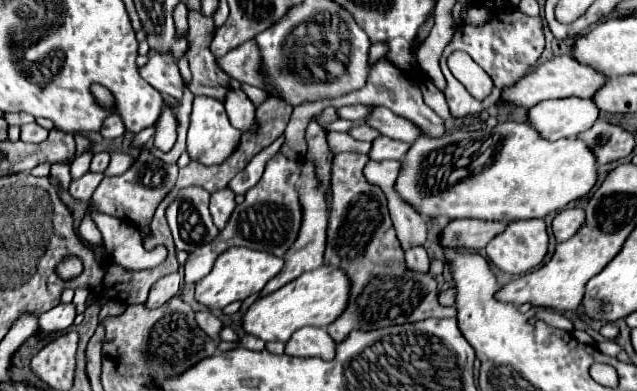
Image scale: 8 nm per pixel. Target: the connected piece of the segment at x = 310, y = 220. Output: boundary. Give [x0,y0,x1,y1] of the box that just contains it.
[261,160,327,296]

